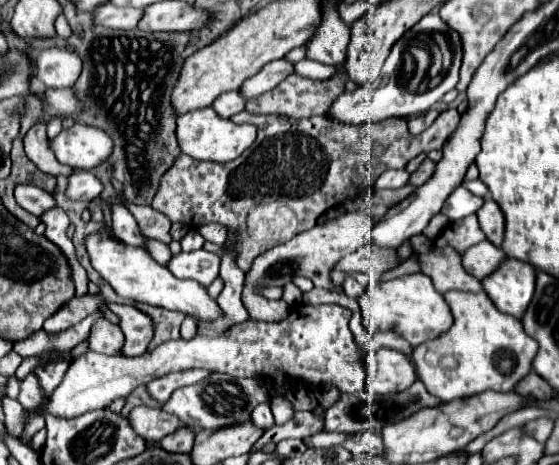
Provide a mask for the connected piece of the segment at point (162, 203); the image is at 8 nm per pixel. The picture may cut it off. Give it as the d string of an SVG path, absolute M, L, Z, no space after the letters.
M447 109L427 131L411 135L407 119L403 117L391 117L371 125L343 125L325 115L297 121L291 117L251 115L241 111L233 115L231 121L257 125L257 143L229 163L199 163L189 155L177 157L173 167L163 175L151 207L165 213L173 223L185 223L191 229L197 229L203 223L225 223L229 231L235 229L239 233L237 265L245 273L257 255L275 246L275 243L269 243L269 247L261 245L249 239L245 231L247 213L263 201L263 197L269 195L271 199L283 201L283 243L287 242L297 233L315 227L317 219L331 207L343 205L349 199L349 193L353 193L349 185L371 191L379 173L387 169L403 169L421 151L427 153L431 149L441 149L457 129L459 119L461 115L457 109Z

